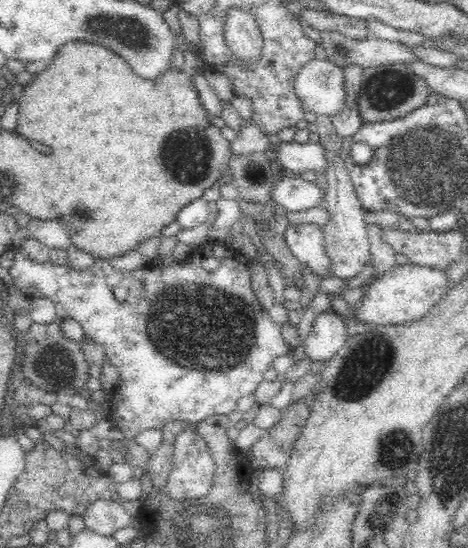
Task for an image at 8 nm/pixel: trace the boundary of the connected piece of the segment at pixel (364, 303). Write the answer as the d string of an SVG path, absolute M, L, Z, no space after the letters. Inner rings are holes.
M408 263L394 265L377 278L372 278L363 288L361 302L354 307L356 323L369 323L374 326L403 324L424 317L428 310L444 295L448 285L444 270L436 267Z

